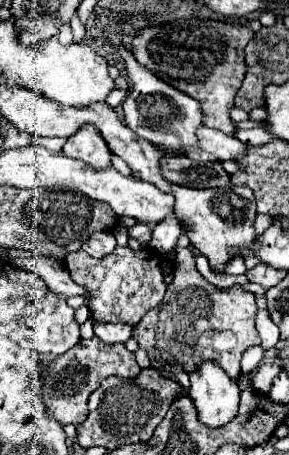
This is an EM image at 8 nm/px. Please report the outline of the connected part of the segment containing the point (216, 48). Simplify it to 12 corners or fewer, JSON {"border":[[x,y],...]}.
{"border":[[200,18],[142,28],[132,54],[200,102],[202,126],[228,110],[254,32]]}

